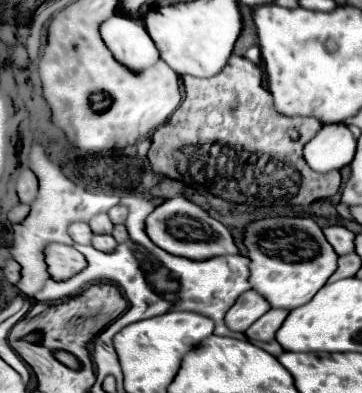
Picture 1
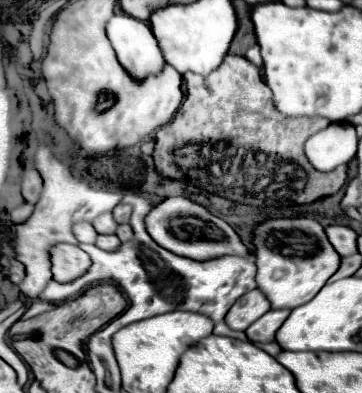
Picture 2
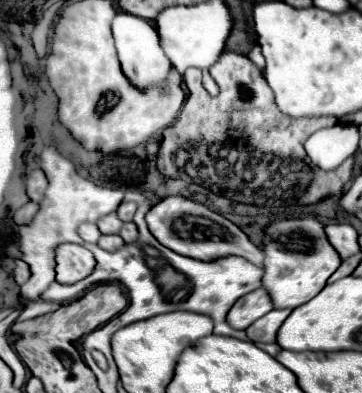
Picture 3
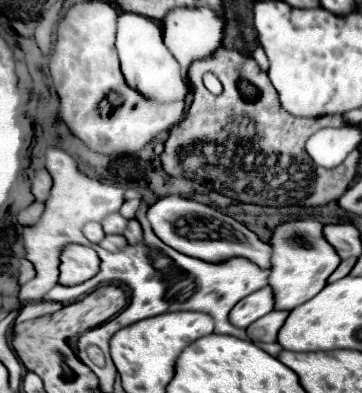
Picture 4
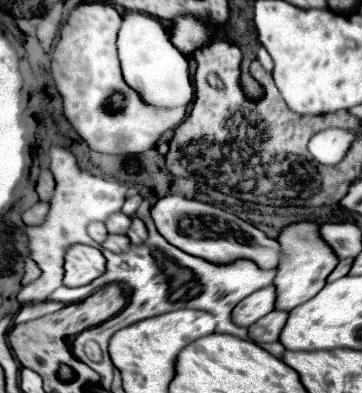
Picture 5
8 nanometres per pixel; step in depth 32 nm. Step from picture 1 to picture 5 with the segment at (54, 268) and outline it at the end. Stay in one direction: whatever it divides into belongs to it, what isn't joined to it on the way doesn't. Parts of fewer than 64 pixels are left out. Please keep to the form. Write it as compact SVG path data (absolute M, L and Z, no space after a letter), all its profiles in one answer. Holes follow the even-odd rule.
M74 244L66 254L66 286L86 286L106 272L106 258L96 246Z

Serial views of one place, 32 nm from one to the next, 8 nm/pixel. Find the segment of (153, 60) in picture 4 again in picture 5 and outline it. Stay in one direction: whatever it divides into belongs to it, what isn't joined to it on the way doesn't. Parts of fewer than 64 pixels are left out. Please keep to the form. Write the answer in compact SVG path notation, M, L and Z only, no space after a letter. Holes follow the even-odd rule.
M128 12L124 14L124 24L120 26L118 52L124 70L126 84L138 92L138 96L156 108L190 108L196 100L196 84L192 62L170 42L170 32L160 24L160 20Z

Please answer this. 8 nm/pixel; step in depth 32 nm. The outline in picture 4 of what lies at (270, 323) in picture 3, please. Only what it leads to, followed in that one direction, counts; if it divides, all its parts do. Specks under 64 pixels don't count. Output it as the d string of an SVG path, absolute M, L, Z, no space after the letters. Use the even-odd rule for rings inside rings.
M272 310L266 316L262 316L260 320L256 320L254 324L248 326L248 338L252 342L276 342L276 336L280 332L280 328L284 326L288 318L286 310Z

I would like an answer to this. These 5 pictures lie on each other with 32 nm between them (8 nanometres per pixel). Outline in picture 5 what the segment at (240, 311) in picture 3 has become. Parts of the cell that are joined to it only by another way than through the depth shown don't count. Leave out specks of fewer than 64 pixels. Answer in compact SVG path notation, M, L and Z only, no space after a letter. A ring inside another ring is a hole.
M266 286L260 288L258 292L250 294L248 298L244 298L232 312L232 320L238 326L252 326L256 320L260 320L262 316L266 316L268 312L274 310L274 302L276 302L276 288L274 286Z

